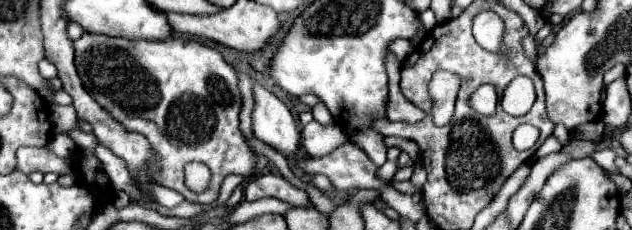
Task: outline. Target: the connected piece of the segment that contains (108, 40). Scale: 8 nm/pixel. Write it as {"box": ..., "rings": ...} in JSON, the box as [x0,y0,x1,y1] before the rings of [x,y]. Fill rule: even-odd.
{"box":[74,32,254,204],"rings":[[[84,32],[82,38],[74,42],[76,48],[76,68],[84,82],[84,88],[90,96],[106,108],[126,130],[144,134],[154,152],[158,154],[158,162],[146,168],[148,174],[154,176],[156,182],[180,192],[188,202],[212,204],[218,200],[220,184],[228,174],[240,176],[254,176],[254,154],[240,132],[240,108],[242,96],[238,90],[238,74],[236,70],[222,58],[218,50],[212,50],[204,44],[194,40],[170,38],[164,42],[150,42],[150,40],[126,40],[126,38],[112,38],[104,34],[90,34]],[[188,162],[202,162],[210,168],[212,178],[210,186],[204,192],[192,192],[184,184],[184,166]]]}

